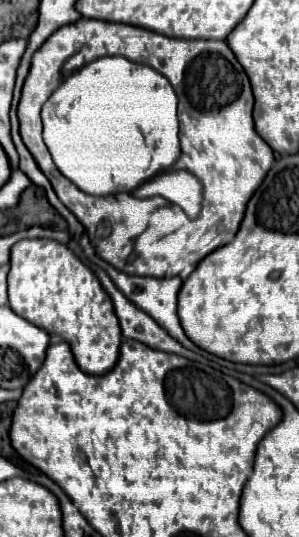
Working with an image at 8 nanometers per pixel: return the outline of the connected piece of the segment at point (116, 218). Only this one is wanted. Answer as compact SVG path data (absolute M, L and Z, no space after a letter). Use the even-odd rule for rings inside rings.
M80 18L74 24L58 28L34 52L18 104L18 120L22 142L50 180L56 196L62 198L62 204L84 224L96 254L104 262L138 276L178 276L182 270L192 270L204 256L238 232L250 194L262 184L274 162L270 146L256 136L252 106L254 96L248 76L226 42L180 40L130 24ZM102 56L124 56L130 62L148 64L174 86L178 94L182 154L172 170L188 170L200 180L202 194L206 194L206 210L198 218L188 218L164 198L134 198L132 194L90 198L54 170L50 152L46 152L46 144L42 142L40 108L70 72Z

